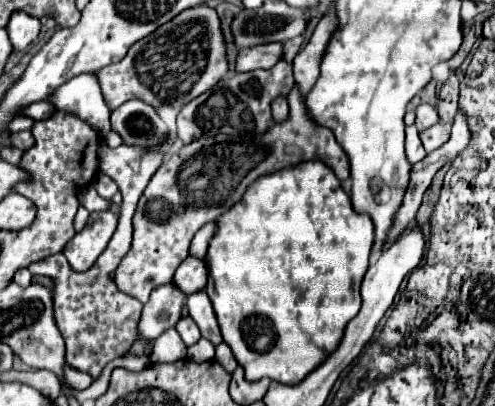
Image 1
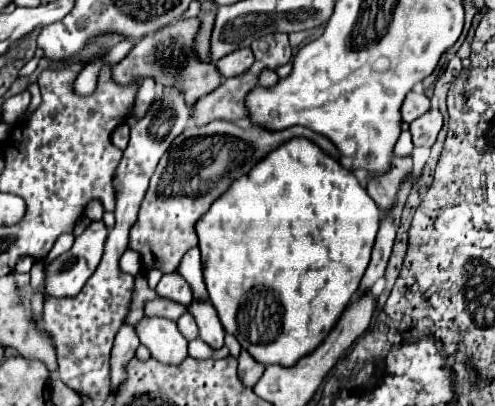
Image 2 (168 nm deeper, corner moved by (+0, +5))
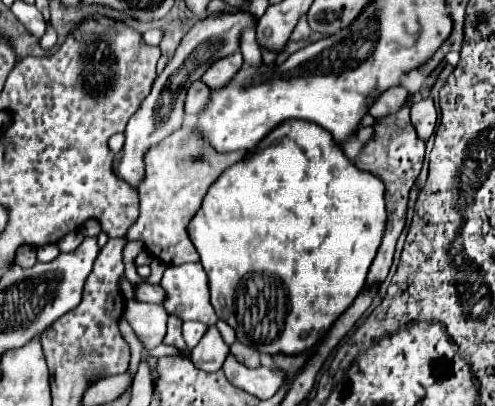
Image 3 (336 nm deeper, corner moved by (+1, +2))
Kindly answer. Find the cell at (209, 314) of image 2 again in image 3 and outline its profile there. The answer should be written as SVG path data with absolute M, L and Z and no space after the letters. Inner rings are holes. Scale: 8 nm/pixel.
M208 326L206 334L202 336L200 344L196 344L190 352L190 360L196 364L196 368L204 372L216 372L222 368L226 356L228 356L228 346L224 344L220 332L216 326Z

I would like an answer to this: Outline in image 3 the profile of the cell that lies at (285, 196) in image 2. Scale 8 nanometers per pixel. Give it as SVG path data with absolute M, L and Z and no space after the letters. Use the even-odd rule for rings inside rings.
M284 122L280 130L274 134L266 136L256 148L256 152L250 152L246 160L240 160L238 164L230 166L208 190L200 210L188 224L188 236L194 242L200 262L208 274L208 286L210 286L210 300L216 310L218 320L224 320L230 324L236 332L236 340L262 352L268 356L276 354L288 354L288 356L298 356L306 350L310 350L322 336L324 332L330 330L330 324L348 308L350 300L358 296L358 292L366 284L370 260L374 260L374 252L378 250L378 244L382 240L382 232L386 228L386 208L384 208L384 188L382 182L376 176L370 176L368 172L360 172L342 152L338 144L334 144L330 132L320 128L318 124L312 122Z

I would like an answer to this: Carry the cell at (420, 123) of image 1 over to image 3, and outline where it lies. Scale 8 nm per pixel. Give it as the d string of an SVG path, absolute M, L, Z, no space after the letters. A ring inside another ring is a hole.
M402 86L398 88L390 88L388 92L384 92L372 106L370 106L370 114L374 118L384 118L390 114L396 114L398 110L402 110L404 106L410 104L410 92Z

